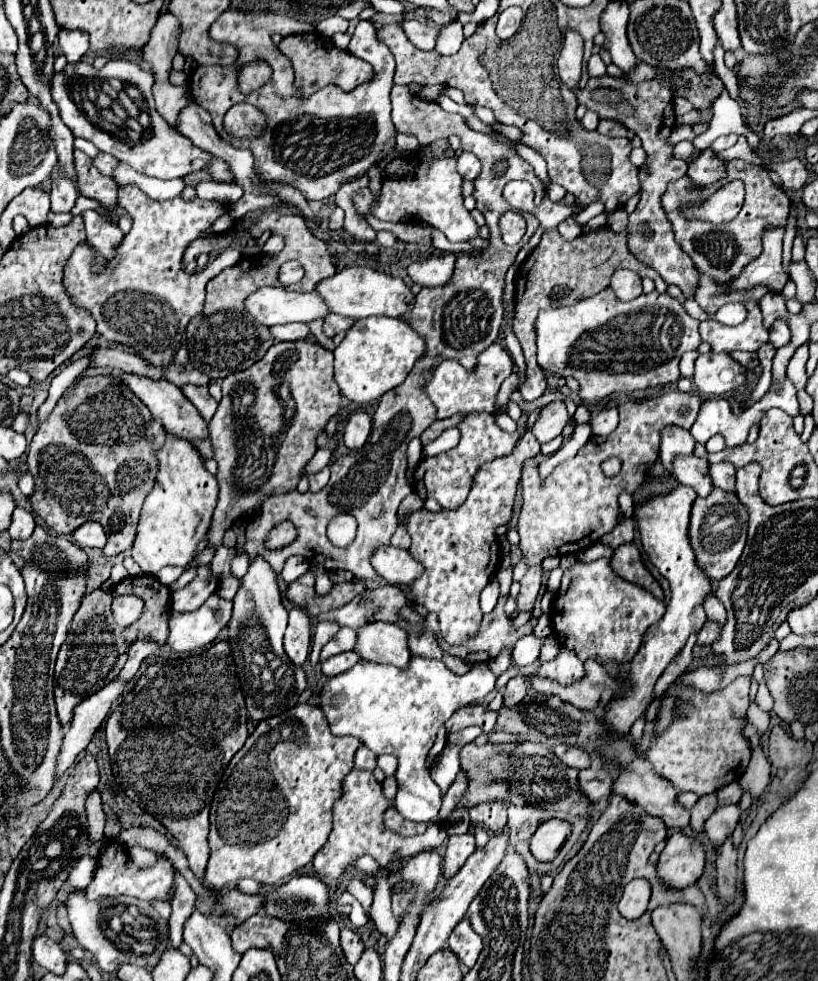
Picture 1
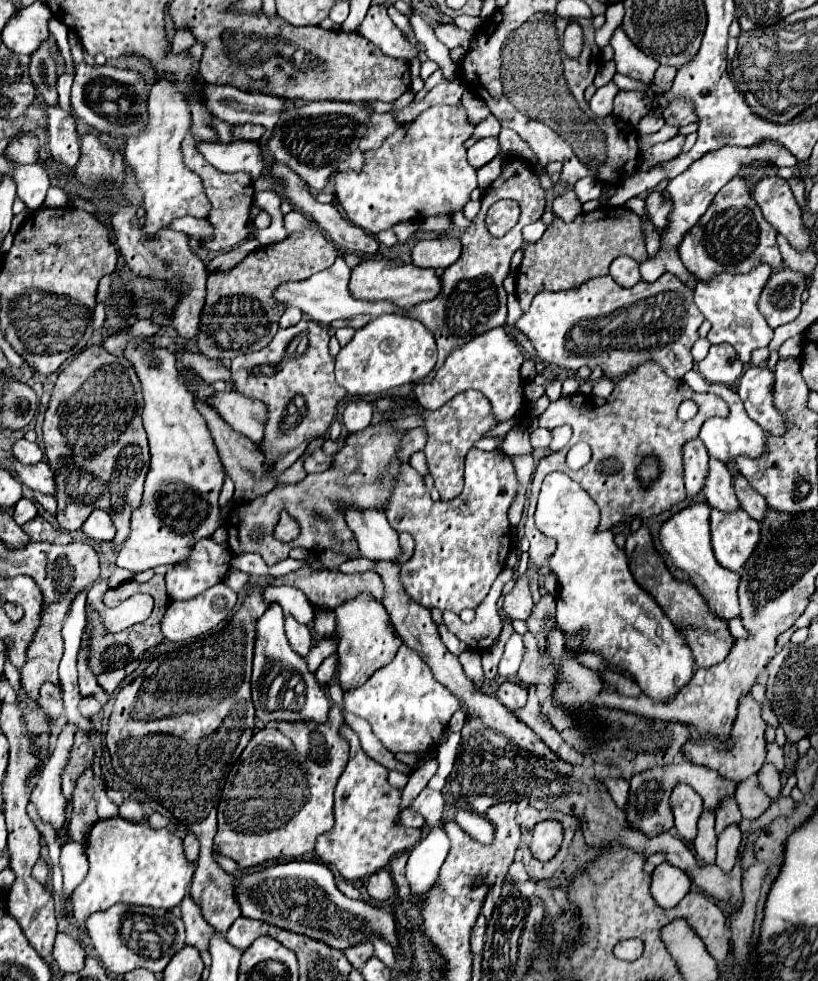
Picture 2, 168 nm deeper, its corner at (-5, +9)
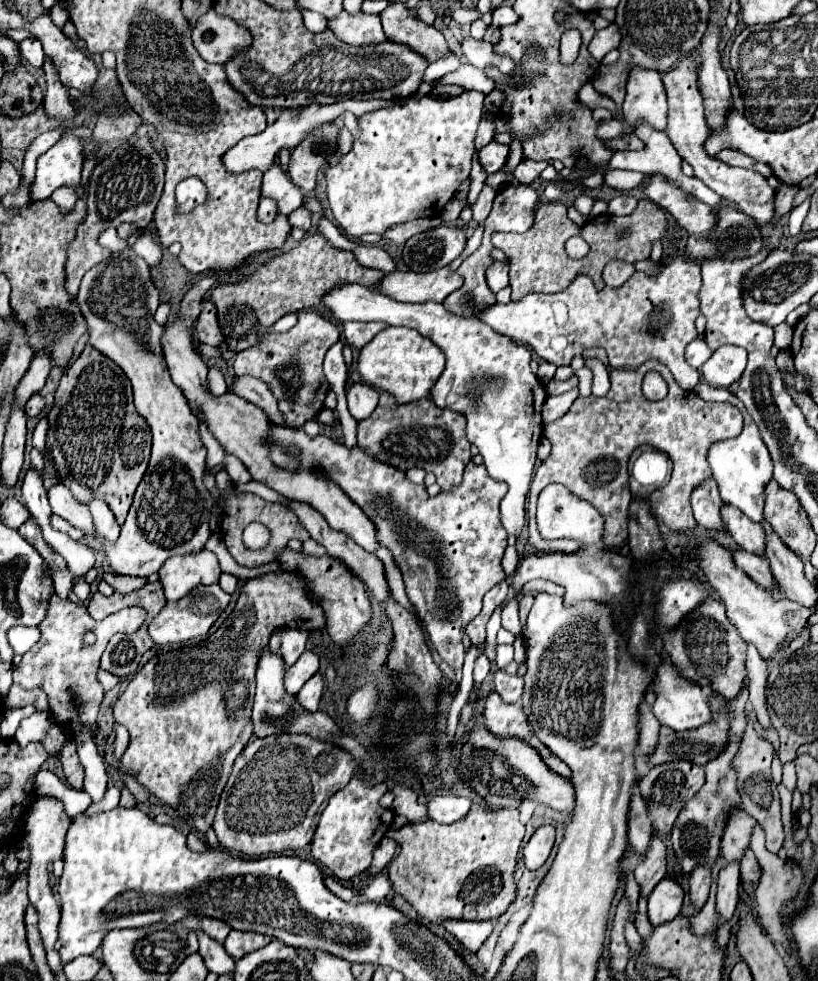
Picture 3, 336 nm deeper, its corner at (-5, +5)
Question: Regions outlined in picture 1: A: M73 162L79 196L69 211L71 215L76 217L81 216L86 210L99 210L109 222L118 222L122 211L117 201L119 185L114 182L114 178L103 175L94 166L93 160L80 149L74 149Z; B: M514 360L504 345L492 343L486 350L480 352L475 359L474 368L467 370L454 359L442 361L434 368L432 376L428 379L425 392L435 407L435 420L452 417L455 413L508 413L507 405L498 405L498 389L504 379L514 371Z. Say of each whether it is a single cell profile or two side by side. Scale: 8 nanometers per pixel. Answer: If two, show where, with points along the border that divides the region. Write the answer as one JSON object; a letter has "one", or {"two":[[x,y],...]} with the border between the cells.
{"A":{"two":[[79,195],[82,194],[94,199],[99,204],[99,209]]},"B":"one"}

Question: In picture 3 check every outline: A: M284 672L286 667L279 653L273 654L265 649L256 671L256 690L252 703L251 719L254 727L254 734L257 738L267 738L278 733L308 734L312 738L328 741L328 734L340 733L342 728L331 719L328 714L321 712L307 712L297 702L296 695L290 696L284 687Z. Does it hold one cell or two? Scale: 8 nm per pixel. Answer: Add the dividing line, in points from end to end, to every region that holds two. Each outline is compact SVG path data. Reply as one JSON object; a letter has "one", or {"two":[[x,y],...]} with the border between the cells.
{"A":"one"}

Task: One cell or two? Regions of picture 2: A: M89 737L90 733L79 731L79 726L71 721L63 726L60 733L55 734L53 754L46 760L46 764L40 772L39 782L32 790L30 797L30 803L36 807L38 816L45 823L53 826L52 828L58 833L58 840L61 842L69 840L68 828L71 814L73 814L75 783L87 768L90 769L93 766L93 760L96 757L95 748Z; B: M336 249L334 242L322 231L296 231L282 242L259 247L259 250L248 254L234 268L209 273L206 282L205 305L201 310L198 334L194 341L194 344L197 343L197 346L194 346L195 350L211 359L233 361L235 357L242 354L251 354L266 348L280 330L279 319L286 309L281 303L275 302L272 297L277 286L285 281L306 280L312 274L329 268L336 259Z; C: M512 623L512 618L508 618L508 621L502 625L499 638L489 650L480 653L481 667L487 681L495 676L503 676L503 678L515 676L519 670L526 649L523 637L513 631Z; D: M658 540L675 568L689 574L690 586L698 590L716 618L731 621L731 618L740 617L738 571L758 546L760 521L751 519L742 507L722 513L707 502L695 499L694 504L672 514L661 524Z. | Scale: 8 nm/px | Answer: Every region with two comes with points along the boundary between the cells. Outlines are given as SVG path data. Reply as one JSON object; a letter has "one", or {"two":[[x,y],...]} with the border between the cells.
{"A":{"two":[[78,731],[74,734],[61,777],[61,793],[66,806],[65,820],[59,833]]},"B":"one","C":{"two":[[513,631],[505,642],[497,664],[497,675]]},"D":{"two":[[710,507],[709,535],[714,557],[727,569],[737,572]]}}

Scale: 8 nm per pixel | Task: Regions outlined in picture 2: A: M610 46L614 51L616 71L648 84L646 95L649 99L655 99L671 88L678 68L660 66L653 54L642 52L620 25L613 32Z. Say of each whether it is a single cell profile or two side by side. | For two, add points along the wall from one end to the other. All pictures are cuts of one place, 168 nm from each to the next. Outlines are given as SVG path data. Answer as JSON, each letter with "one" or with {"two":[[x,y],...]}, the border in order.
{"A":{"two":[[659,64],[653,74],[653,82],[661,91]]}}

